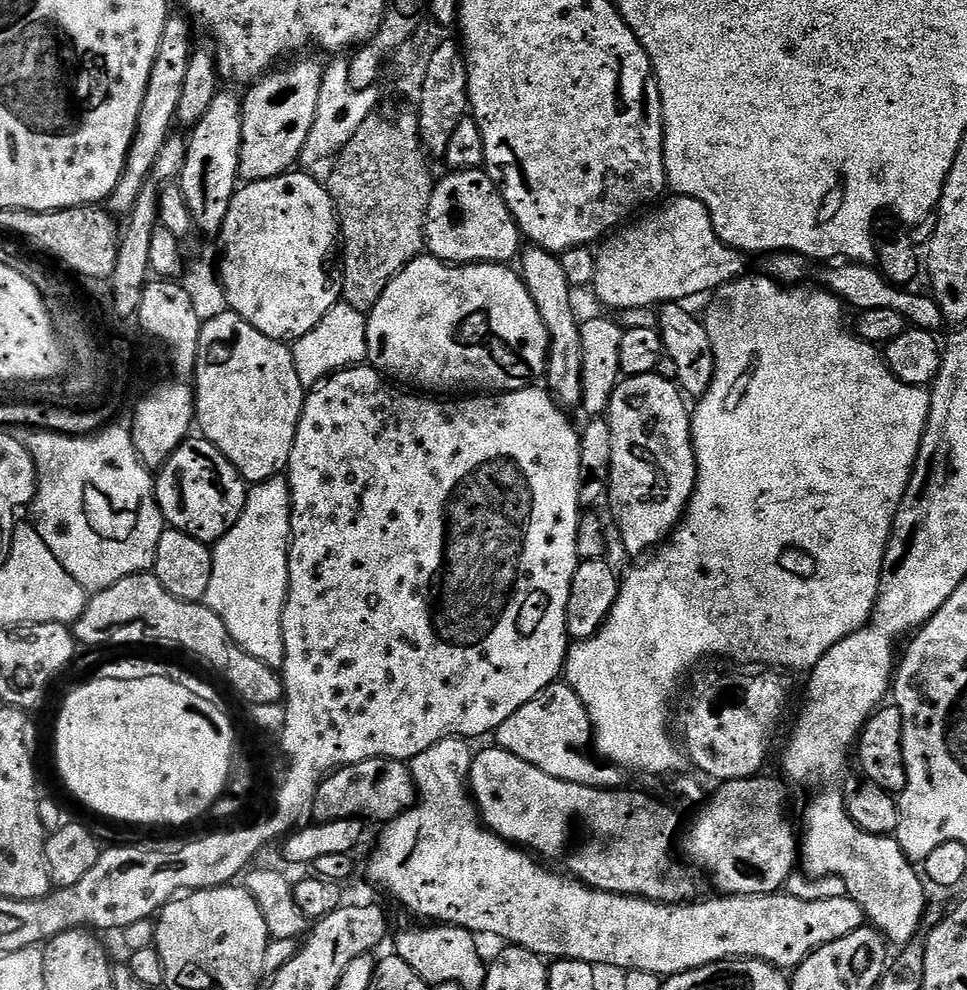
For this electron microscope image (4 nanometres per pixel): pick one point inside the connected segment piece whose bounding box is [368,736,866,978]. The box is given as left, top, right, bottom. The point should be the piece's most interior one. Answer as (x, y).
(437, 859)

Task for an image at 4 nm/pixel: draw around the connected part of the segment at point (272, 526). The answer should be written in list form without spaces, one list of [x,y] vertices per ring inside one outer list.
[[[283,475],[270,478],[261,484],[249,487],[246,506],[236,525],[216,541],[212,548],[212,573],[210,586],[204,600],[230,630],[230,638],[242,646],[246,654],[266,662],[277,670],[284,667],[284,639],[282,638],[282,614],[288,600],[288,542],[292,539],[292,491]]]

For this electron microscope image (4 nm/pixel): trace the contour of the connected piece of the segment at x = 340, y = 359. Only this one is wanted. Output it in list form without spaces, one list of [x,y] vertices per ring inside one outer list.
[[[341,302],[326,310],[326,318],[322,318],[322,322],[318,322],[318,326],[310,330],[310,334],[298,338],[291,345],[294,366],[305,389],[311,390],[317,387],[329,376],[335,376],[345,368],[363,365],[368,358],[367,329],[367,315],[354,310],[354,306]]]

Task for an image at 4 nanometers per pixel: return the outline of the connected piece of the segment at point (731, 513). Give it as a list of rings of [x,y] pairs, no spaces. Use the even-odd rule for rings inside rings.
[[[745,274],[719,289],[711,297],[713,300],[708,313],[703,313],[704,325],[712,336],[716,369],[710,390],[699,397],[697,404],[700,405],[691,413],[696,489],[676,531],[655,549],[654,554],[640,562],[645,564],[630,569],[625,576],[623,573],[618,598],[604,625],[596,631],[596,635],[575,641],[569,647],[568,659],[564,661],[563,679],[572,687],[574,694],[578,694],[582,706],[588,711],[595,751],[607,763],[625,770],[637,768],[640,772],[677,771],[676,763],[681,753],[678,748],[676,753],[672,736],[668,733],[668,723],[671,720],[673,723],[674,701],[678,696],[675,688],[681,687],[682,681],[697,667],[695,664],[703,656],[729,656],[732,660],[749,660],[756,664],[752,666],[767,666],[772,670],[793,668],[796,672],[807,673],[832,646],[864,627],[872,617],[894,518],[910,486],[912,473],[916,471],[922,438],[928,428],[932,393],[927,387],[899,380],[888,368],[881,349],[861,340],[855,331],[850,330],[850,324],[844,321],[846,305],[843,300],[839,300],[833,292],[808,287],[792,286],[786,290],[785,285],[777,284],[767,274]]]

